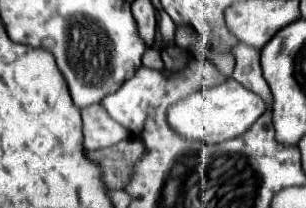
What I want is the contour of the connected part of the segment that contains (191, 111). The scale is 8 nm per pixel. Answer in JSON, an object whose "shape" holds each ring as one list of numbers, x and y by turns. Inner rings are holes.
{"shape":[[229,79,223,85,217,85,213,89,197,91,191,97,175,103,169,109,167,119,169,119,169,125,187,139,197,139,197,141,207,141,207,143,221,143,221,141,243,135,265,113,265,109,267,109,265,101,259,95,247,91,235,79]]}

